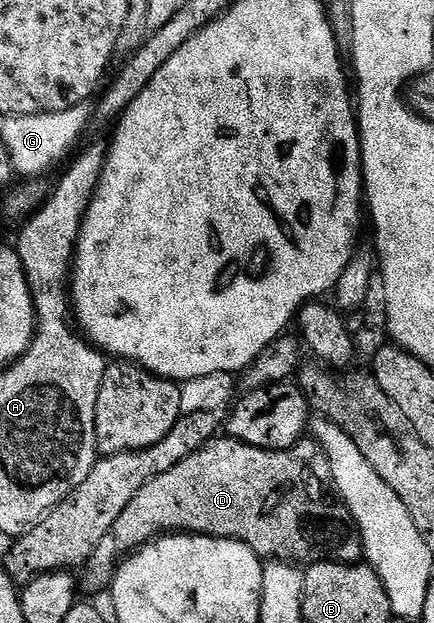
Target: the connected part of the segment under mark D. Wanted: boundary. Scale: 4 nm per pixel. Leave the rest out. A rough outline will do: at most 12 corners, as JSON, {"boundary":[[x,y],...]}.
{"boundary":[[311,439],[209,440],[146,482],[84,561],[105,591],[169,534],[354,564]]}

